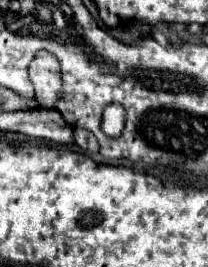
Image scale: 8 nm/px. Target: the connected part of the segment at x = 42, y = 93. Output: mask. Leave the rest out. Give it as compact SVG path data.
M40 51L30 63L30 81L36 89L38 107L56 107L62 97L62 77L58 59L48 51Z

